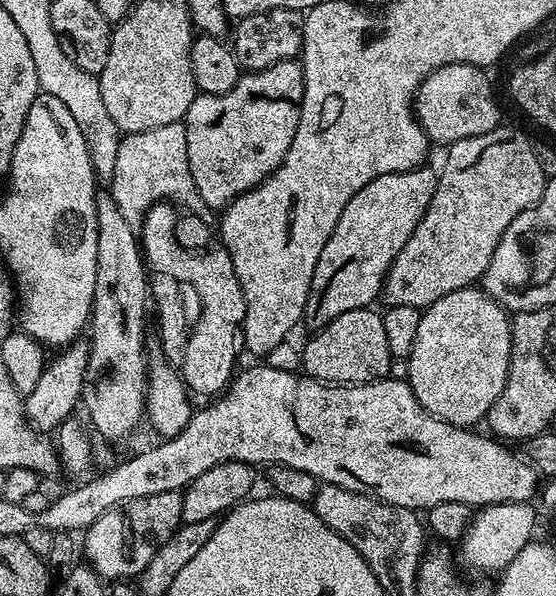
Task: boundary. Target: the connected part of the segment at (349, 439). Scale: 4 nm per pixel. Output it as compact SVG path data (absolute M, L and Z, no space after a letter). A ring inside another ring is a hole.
M267 365L252 367L249 371L242 371L233 378L230 386L219 398L209 402L212 404L205 411L197 410L193 414L192 419L186 425L186 429L182 429L182 433L165 438L163 441L160 441L157 447L146 448L141 455L130 456L125 463L118 464L117 467L112 468L105 475L100 475L97 479L92 479L89 483L84 483L81 487L76 487L73 491L68 491L65 495L58 496L57 499L55 496L49 502L48 508L44 510L42 516L43 526L51 529L53 533L61 533L60 531L83 532L91 523L98 521L98 517L102 517L102 513L119 508L121 505L134 501L138 497L150 497L154 493L170 493L171 491L183 492L184 488L192 484L195 479L202 477L202 473L206 473L206 469L214 469L214 465L218 465L219 463L237 462L253 465L280 464L282 466L290 466L312 475L321 484L333 483L342 489L350 489L363 495L372 495L374 498L381 499L387 503L393 503L399 507L411 507L413 509L427 509L438 505L442 501L462 501L468 504L469 508L483 509L490 503L526 503L533 498L531 495L535 491L537 494L538 483L536 487L536 479L538 480L538 472L523 454L515 455L508 448L511 446L505 445L503 442L497 441L487 434L484 434L485 436L475 435L475 430L456 427L453 423L435 419L420 404L418 397L414 397L412 386L403 378L395 379L395 377L389 377L387 379L377 379L374 383L361 383L359 385L329 385L327 383L318 383L315 379L307 378L300 373L283 372L282 369L270 368Z

